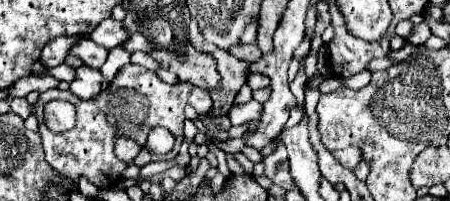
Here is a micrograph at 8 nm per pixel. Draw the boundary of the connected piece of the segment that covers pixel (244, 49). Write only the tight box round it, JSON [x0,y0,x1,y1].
[229,43,262,63]

